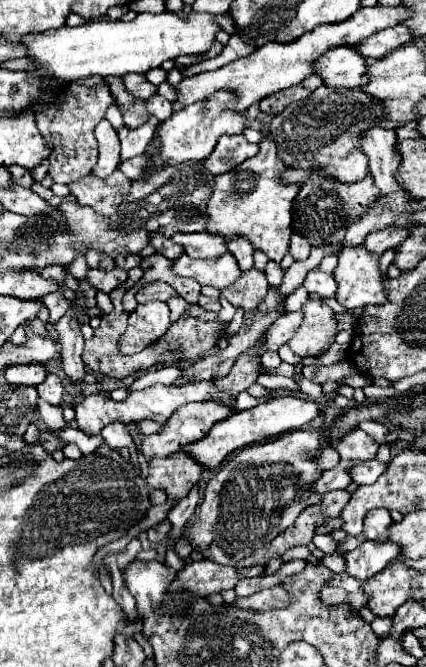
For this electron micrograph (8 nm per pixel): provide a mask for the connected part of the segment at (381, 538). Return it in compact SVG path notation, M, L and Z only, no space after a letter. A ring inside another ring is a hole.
M377 508L365 514L363 520L363 538L365 540L375 540L375 542L387 542L387 528L391 526L391 516L389 510Z

